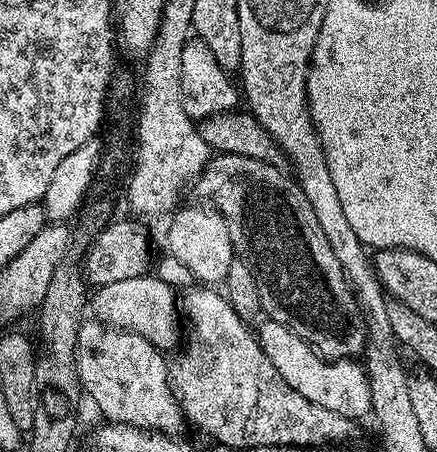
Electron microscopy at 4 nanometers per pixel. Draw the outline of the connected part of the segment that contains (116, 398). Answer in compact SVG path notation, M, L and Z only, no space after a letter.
M95 318L85 319L78 330L76 343L76 369L80 375L80 387L96 403L98 411L105 421L114 424L125 424L135 428L150 428L169 434L183 433L186 428L184 412L176 401L172 391L172 381L168 379L169 361L164 360L165 353L155 348L150 341L142 338L137 332L127 332L124 328L113 328Z

